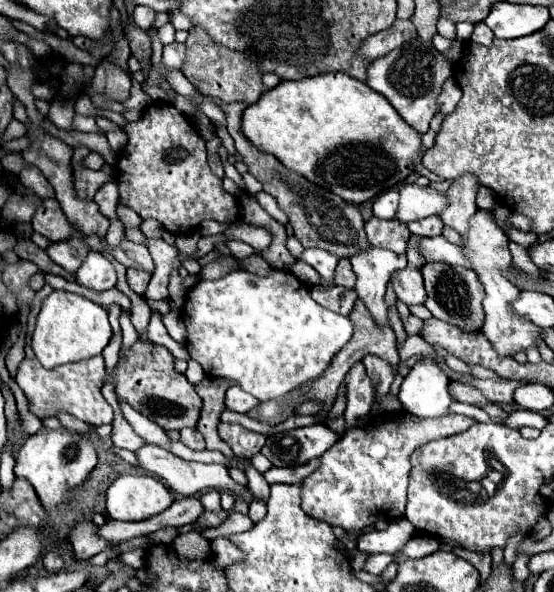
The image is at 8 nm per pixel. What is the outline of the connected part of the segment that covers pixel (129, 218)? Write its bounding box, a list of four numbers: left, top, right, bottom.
[118,204,142,228]

